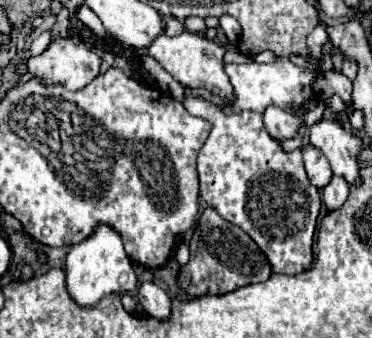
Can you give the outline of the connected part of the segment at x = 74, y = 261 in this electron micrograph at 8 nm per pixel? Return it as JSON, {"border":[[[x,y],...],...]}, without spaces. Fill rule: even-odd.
{"border":[[[100,224],[90,238],[72,246],[72,250],[66,256],[64,272],[66,272],[66,288],[70,298],[84,308],[96,306],[108,294],[126,294],[138,286],[132,262],[124,252],[120,236],[116,234],[116,230],[112,230],[106,224]]]}

